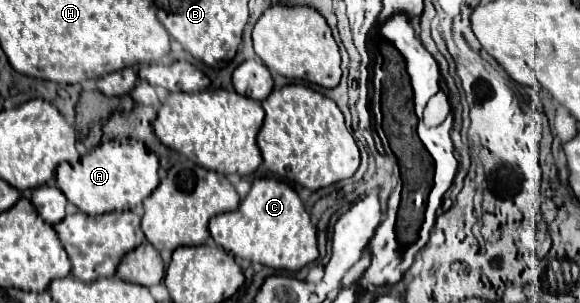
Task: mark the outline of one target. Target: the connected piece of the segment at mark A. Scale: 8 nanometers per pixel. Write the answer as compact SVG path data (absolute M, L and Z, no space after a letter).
M117 137L97 145L77 163L61 163L55 169L55 177L63 195L77 209L85 211L87 215L101 215L109 211L139 207L159 183L157 167L157 155L149 151L143 143L139 143L137 139Z

